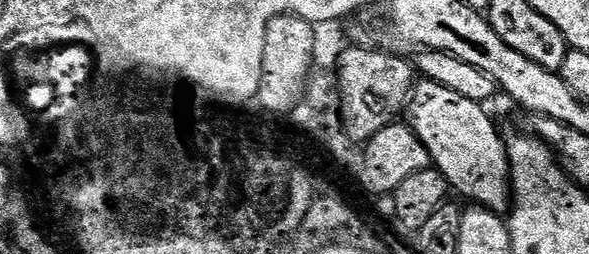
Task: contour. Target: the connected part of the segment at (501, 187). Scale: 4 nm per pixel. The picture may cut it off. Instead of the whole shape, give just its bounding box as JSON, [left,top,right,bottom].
[405,80,509,216]

